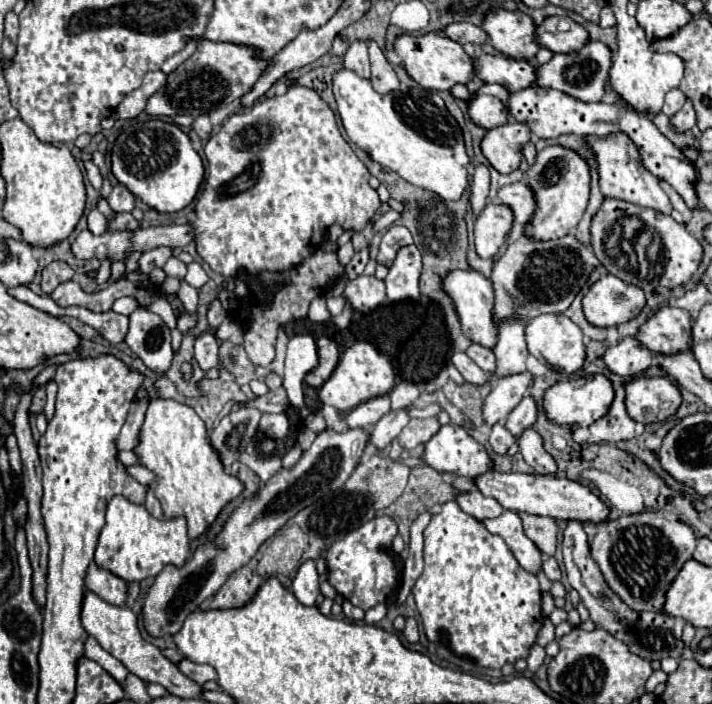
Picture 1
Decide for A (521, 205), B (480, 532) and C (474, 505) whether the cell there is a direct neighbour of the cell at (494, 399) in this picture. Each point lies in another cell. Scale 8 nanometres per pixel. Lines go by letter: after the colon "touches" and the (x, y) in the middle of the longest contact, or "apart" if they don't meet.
A: apart
B: apart
C: apart

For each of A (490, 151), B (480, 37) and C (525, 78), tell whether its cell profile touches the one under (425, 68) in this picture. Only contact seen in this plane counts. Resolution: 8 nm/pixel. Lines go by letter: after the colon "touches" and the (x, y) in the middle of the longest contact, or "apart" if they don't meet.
A: apart
B: touches (451, 38)
C: touches (473, 66)

